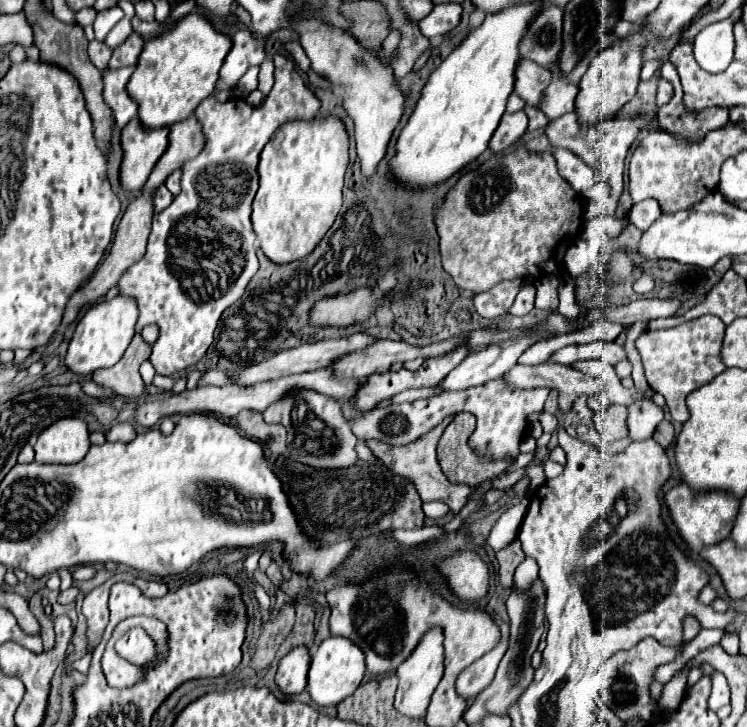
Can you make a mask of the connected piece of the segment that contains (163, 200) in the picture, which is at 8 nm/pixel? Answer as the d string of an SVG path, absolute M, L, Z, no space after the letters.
M162 185L160 191L156 193L156 199L154 199L154 207L156 207L156 211L162 211L164 207L168 207L168 205L172 203L172 199L174 199L174 195L168 191L166 185Z

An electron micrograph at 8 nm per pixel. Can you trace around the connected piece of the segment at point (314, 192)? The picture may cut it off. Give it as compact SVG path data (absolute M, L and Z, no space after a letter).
M334 115L316 117L312 121L286 121L264 145L258 161L260 189L252 203L252 225L264 255L268 255L272 261L288 263L306 257L332 227L342 205L342 183L350 163L348 147L350 141L346 125L340 117Z

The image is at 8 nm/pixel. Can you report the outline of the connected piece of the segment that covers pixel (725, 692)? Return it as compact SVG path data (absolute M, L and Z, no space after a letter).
M714 673L712 675L712 691L709 703L714 711L718 711L724 705L730 705L730 689L728 689L726 677L722 673Z

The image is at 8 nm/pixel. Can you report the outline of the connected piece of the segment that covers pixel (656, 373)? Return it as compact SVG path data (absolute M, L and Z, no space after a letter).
M702 315L698 319L686 321L672 329L662 331L644 331L636 347L642 355L642 365L646 371L648 385L666 397L666 405L674 421L684 423L688 419L688 407L684 403L686 395L702 385L710 383L726 367L720 361L720 345L724 339L726 325L716 315Z

